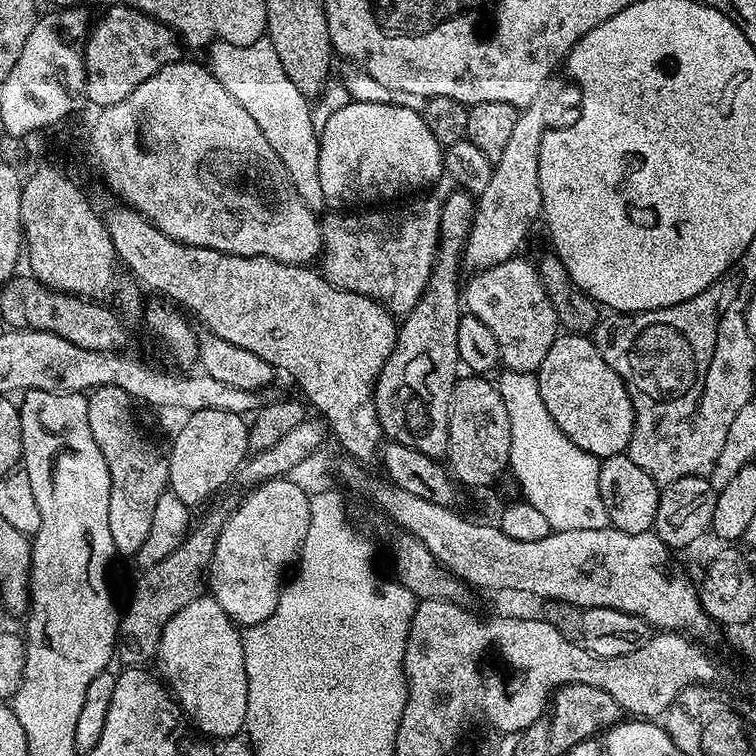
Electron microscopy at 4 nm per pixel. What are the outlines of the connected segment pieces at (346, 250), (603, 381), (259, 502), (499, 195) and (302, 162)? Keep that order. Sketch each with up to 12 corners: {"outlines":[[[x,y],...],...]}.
{"outlines":[[[440,205],[332,210],[322,275],[371,296],[422,294]],[[584,334],[535,373],[558,430],[586,454],[628,451],[634,406]],[[268,480],[225,519],[206,576],[233,623],[276,612],[310,496]],[[530,108],[476,198],[465,267],[513,259],[541,215],[538,149]],[[217,40],[212,76],[323,209],[310,100],[267,42]]]}

